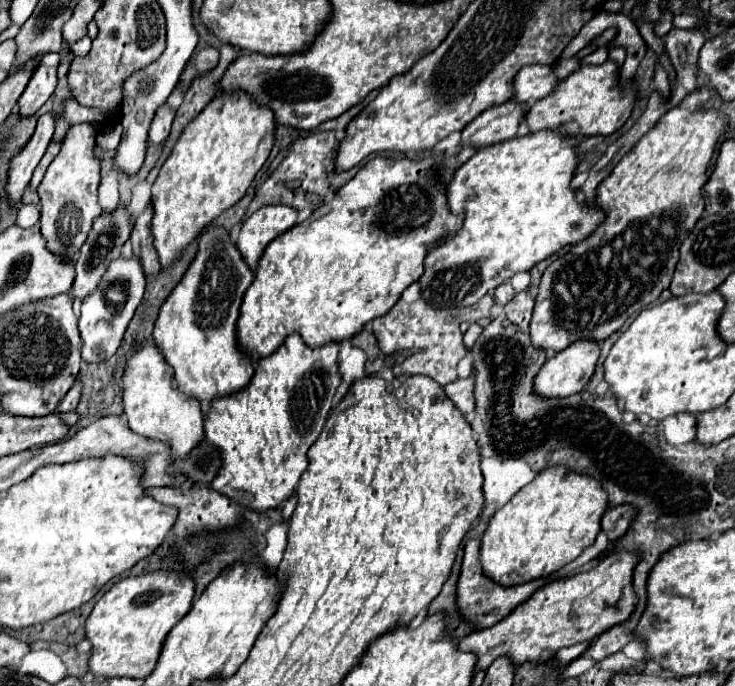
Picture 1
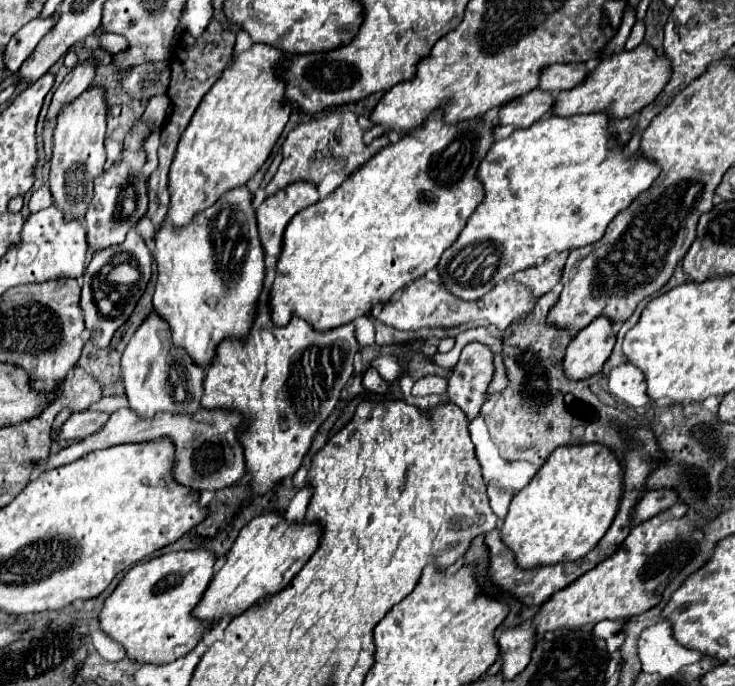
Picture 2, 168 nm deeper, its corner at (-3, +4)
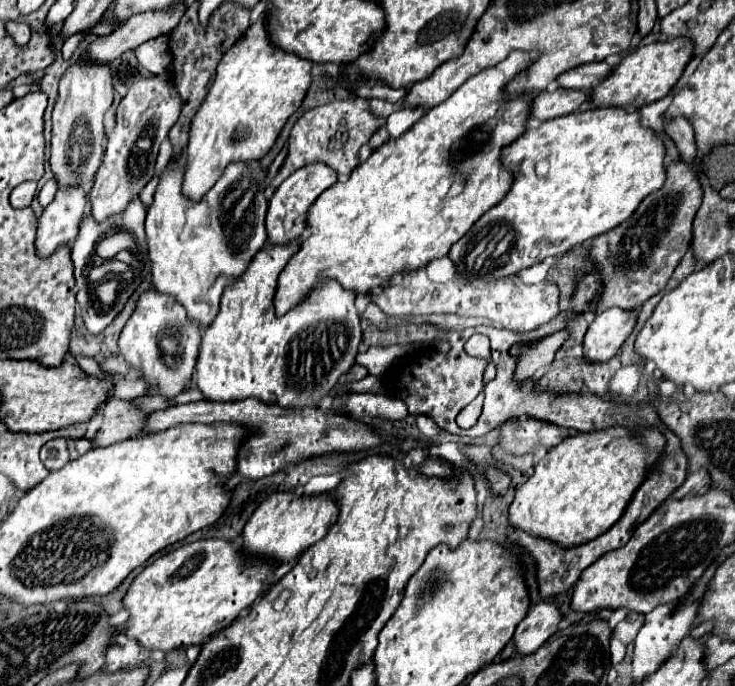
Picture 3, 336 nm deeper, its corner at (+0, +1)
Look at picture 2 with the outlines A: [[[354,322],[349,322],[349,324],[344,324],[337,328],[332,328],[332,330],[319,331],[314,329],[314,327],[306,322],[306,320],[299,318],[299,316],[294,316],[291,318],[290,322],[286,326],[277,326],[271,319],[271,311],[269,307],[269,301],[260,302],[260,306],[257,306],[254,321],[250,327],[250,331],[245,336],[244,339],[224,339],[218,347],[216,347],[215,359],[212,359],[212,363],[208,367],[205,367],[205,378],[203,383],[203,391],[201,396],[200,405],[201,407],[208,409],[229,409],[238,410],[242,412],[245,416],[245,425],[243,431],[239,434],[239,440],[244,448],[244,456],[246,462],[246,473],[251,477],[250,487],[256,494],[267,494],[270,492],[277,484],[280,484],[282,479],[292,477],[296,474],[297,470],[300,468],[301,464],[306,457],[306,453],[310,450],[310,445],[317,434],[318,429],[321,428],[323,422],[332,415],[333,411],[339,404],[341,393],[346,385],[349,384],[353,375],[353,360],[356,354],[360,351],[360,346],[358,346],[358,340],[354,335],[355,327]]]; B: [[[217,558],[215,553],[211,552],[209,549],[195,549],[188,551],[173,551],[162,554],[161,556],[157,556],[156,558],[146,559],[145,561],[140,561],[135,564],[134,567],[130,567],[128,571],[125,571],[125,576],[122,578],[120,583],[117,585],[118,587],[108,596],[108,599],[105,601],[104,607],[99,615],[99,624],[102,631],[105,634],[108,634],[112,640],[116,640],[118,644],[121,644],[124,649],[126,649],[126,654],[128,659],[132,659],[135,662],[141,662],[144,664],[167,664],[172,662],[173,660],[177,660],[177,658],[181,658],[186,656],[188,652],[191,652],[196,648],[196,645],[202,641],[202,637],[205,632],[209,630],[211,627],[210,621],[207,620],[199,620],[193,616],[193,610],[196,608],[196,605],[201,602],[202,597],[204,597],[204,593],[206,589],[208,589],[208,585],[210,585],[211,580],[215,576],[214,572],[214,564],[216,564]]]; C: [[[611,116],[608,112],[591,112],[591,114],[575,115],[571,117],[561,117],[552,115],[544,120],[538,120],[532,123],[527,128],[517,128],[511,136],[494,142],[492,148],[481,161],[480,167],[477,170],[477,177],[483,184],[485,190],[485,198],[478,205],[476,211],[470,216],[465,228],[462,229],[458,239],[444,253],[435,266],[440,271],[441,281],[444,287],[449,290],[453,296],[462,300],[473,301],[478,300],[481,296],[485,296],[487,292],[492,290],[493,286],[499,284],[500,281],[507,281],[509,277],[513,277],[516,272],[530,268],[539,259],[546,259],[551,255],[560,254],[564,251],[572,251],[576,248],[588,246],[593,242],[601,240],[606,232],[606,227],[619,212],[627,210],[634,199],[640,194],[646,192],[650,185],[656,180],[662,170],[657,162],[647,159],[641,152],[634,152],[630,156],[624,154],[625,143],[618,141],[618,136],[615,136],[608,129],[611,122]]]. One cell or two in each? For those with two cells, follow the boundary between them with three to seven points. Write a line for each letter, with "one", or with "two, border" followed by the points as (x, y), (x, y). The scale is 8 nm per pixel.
A: one
B: one
C: one

